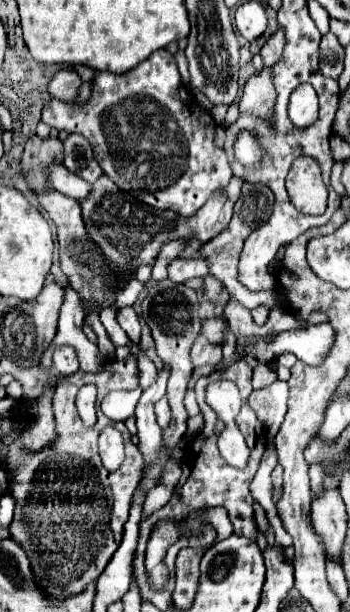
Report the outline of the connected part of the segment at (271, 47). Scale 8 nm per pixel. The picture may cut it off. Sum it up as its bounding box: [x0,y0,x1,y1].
[261,25,285,67]

